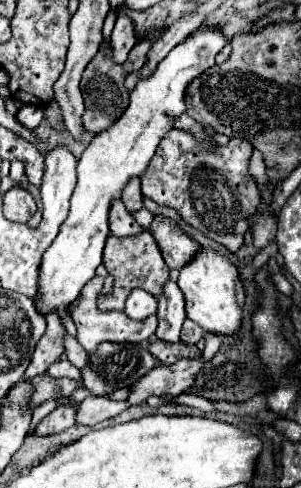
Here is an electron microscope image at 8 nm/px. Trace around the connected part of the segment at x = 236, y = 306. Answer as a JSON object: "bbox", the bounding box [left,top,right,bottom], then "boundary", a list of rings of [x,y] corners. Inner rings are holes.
{"bbox":[178,248,246,336],"boundary":[[[202,248],[196,254],[196,258],[180,270],[178,286],[186,298],[188,318],[196,322],[204,332],[230,336],[240,328],[246,294],[244,294],[244,286],[242,286],[236,266],[230,264],[226,256],[210,248]]]}

